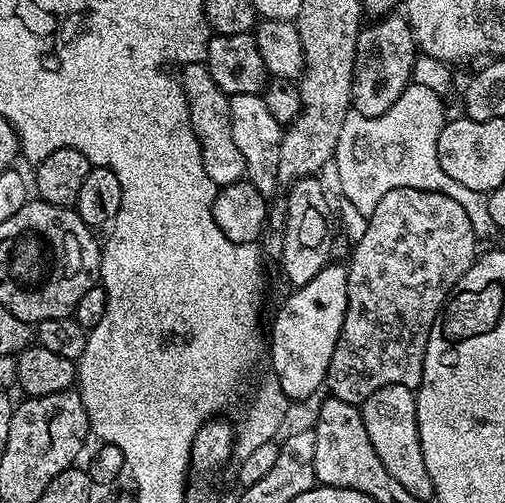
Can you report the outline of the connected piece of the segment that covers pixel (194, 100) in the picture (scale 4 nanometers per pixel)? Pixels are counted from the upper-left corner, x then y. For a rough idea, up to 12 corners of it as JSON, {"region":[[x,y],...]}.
{"region":[[202,63],[180,82],[208,177],[218,189],[246,166],[232,141],[229,98]]}

